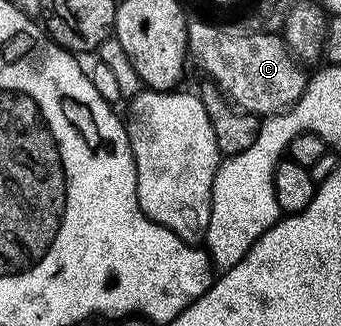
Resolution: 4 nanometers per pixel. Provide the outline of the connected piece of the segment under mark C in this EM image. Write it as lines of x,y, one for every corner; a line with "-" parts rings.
188,21
190,61
196,62
207,73
206,77
240,110
256,116
270,116
287,110
305,92
308,71
303,71
306,69
291,55
279,34
262,34
239,26

